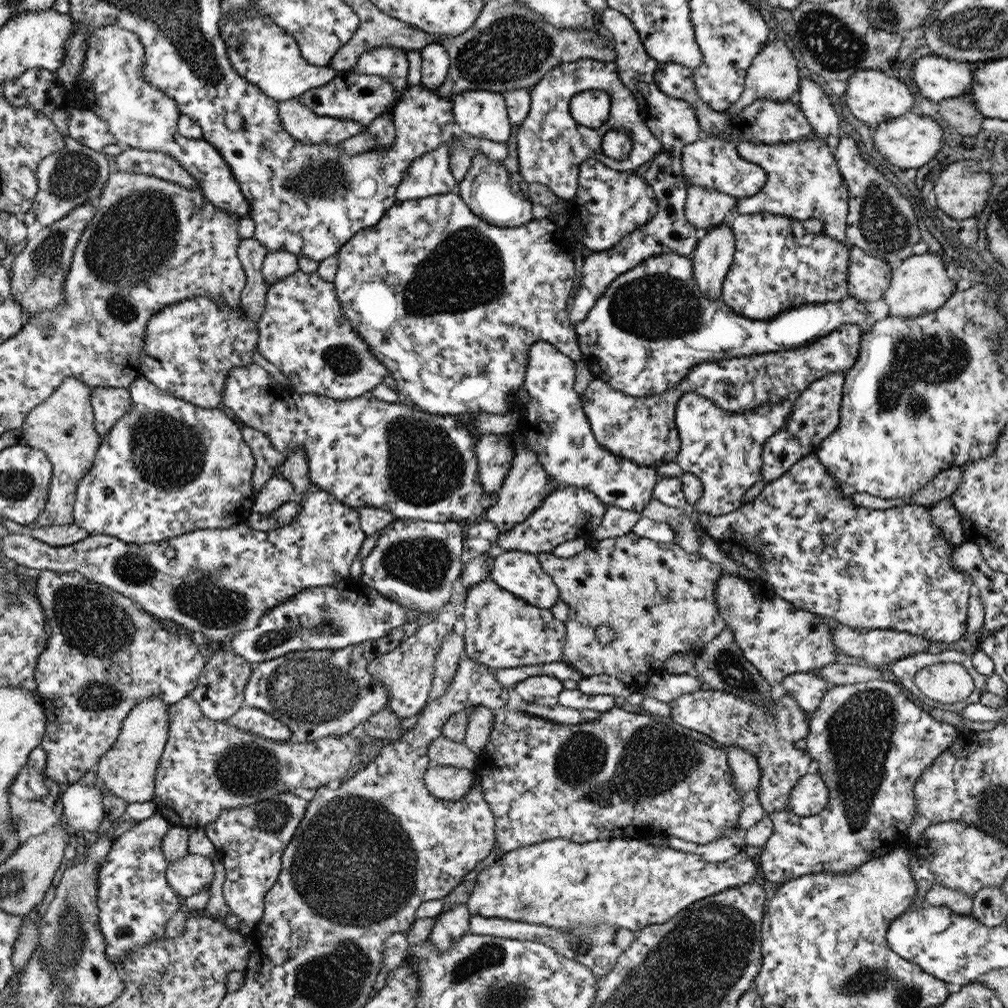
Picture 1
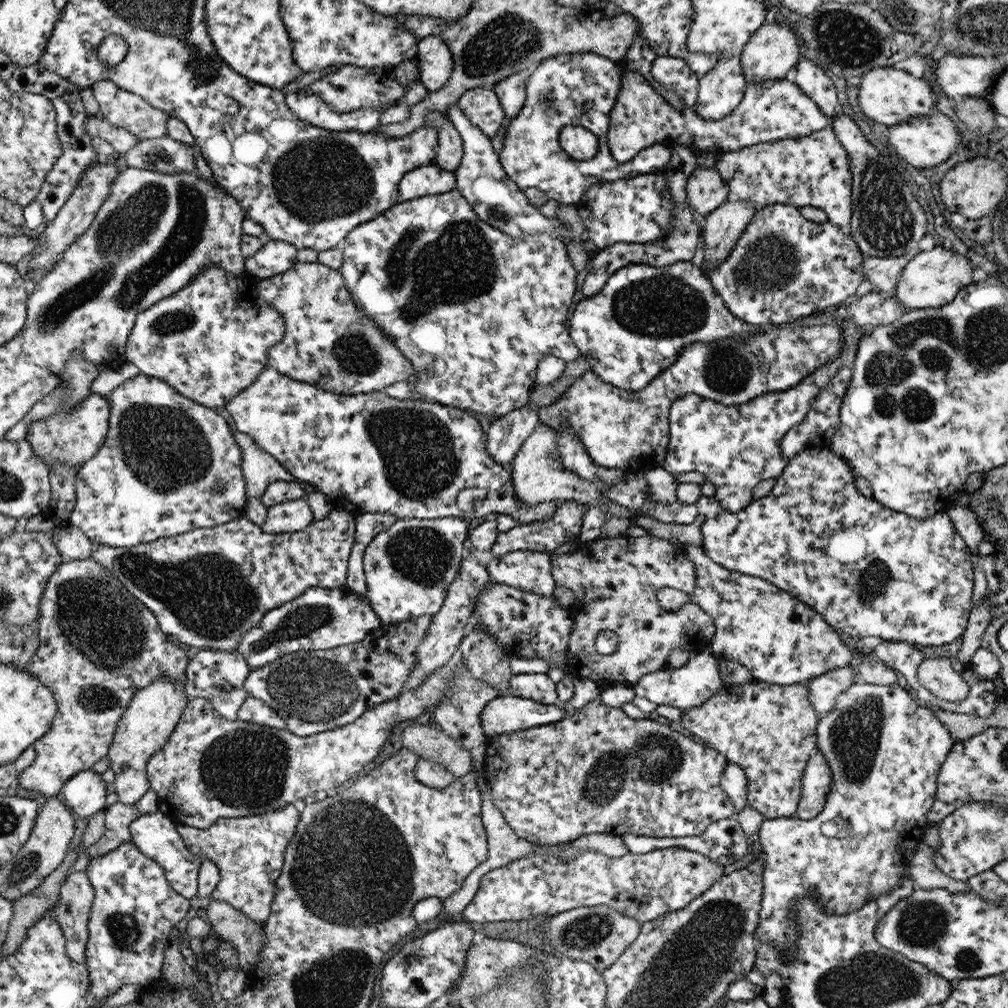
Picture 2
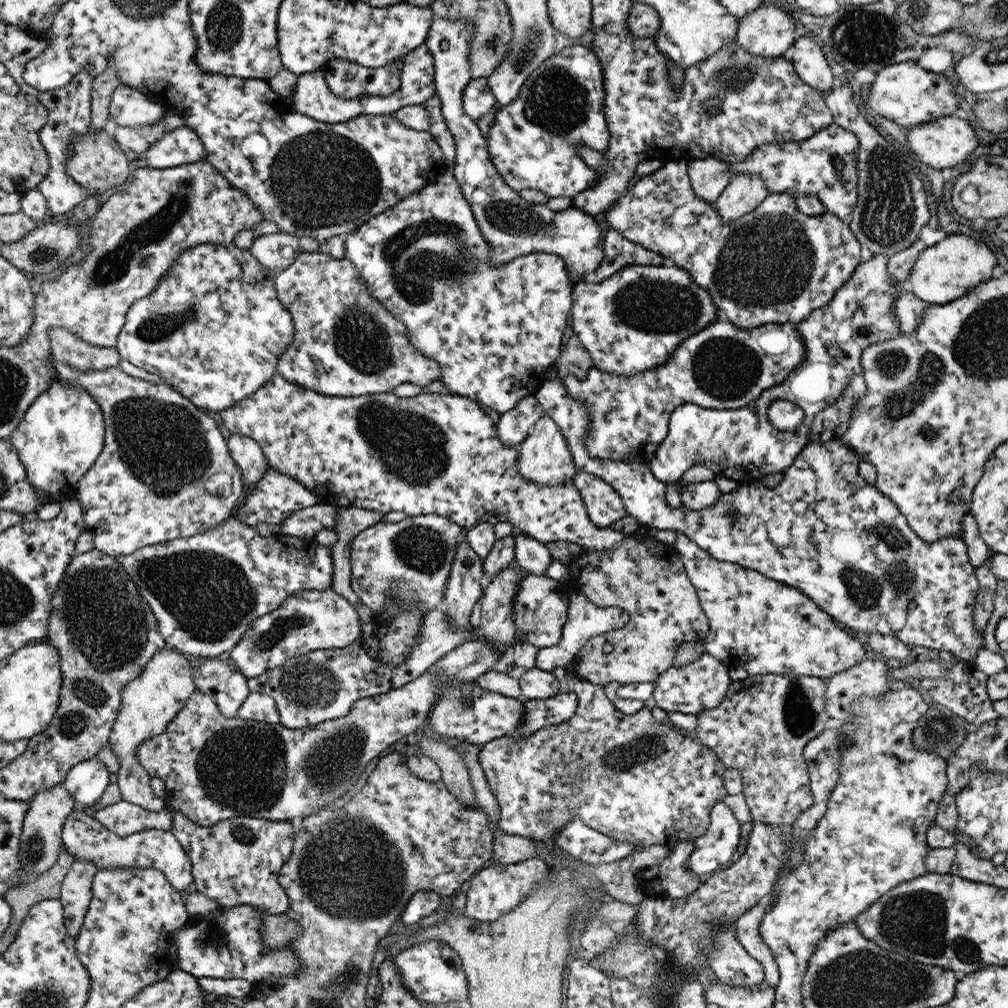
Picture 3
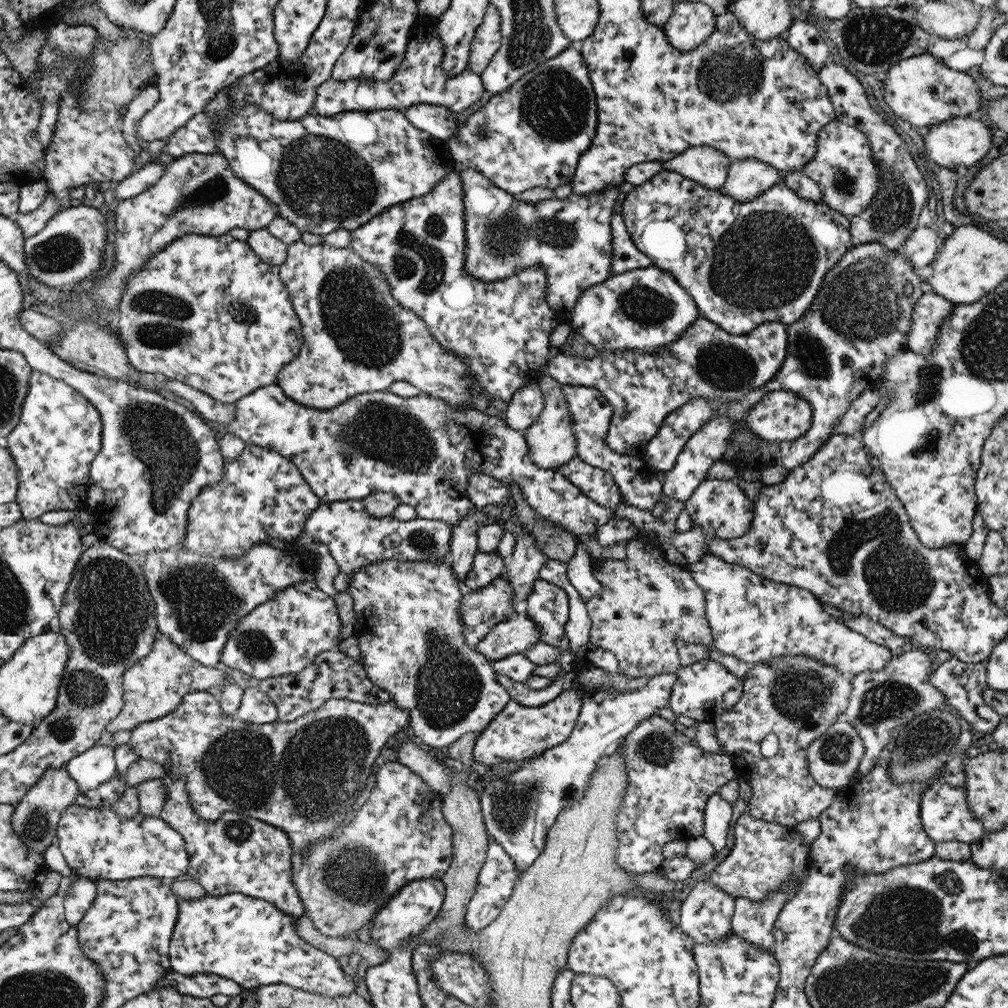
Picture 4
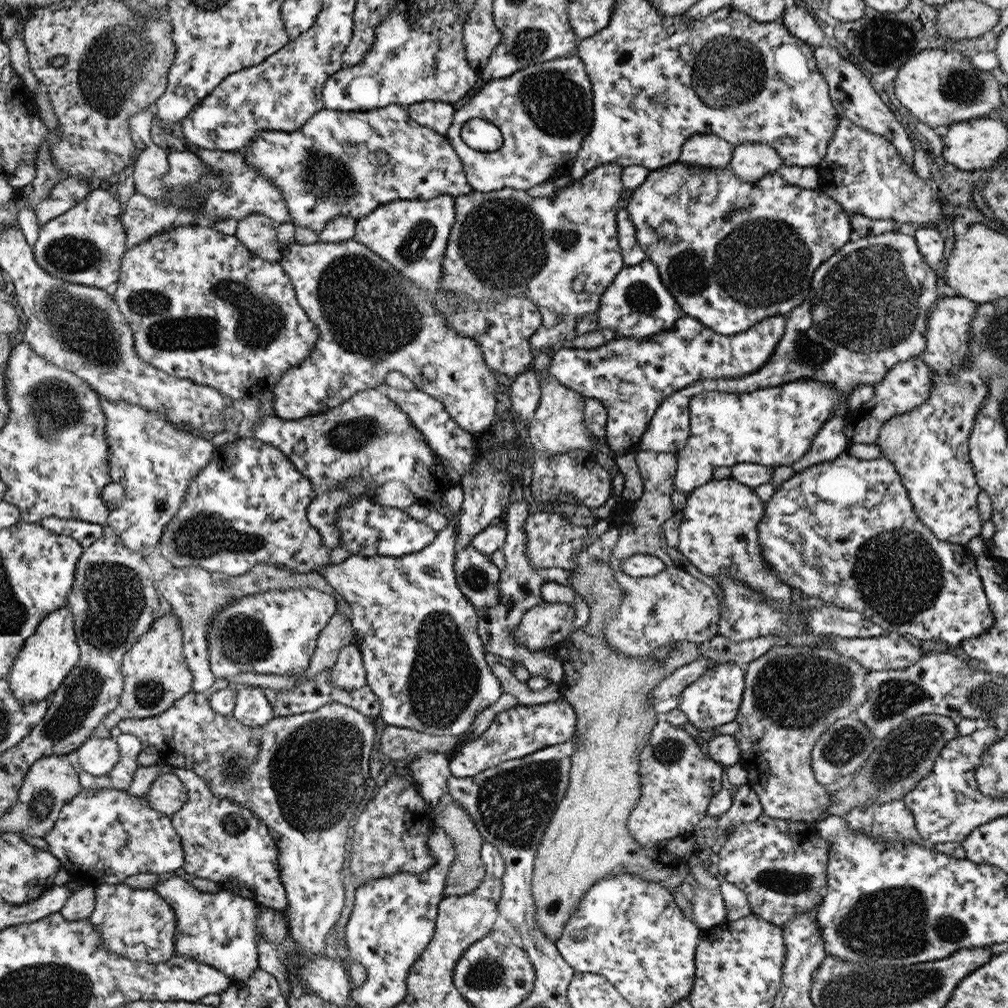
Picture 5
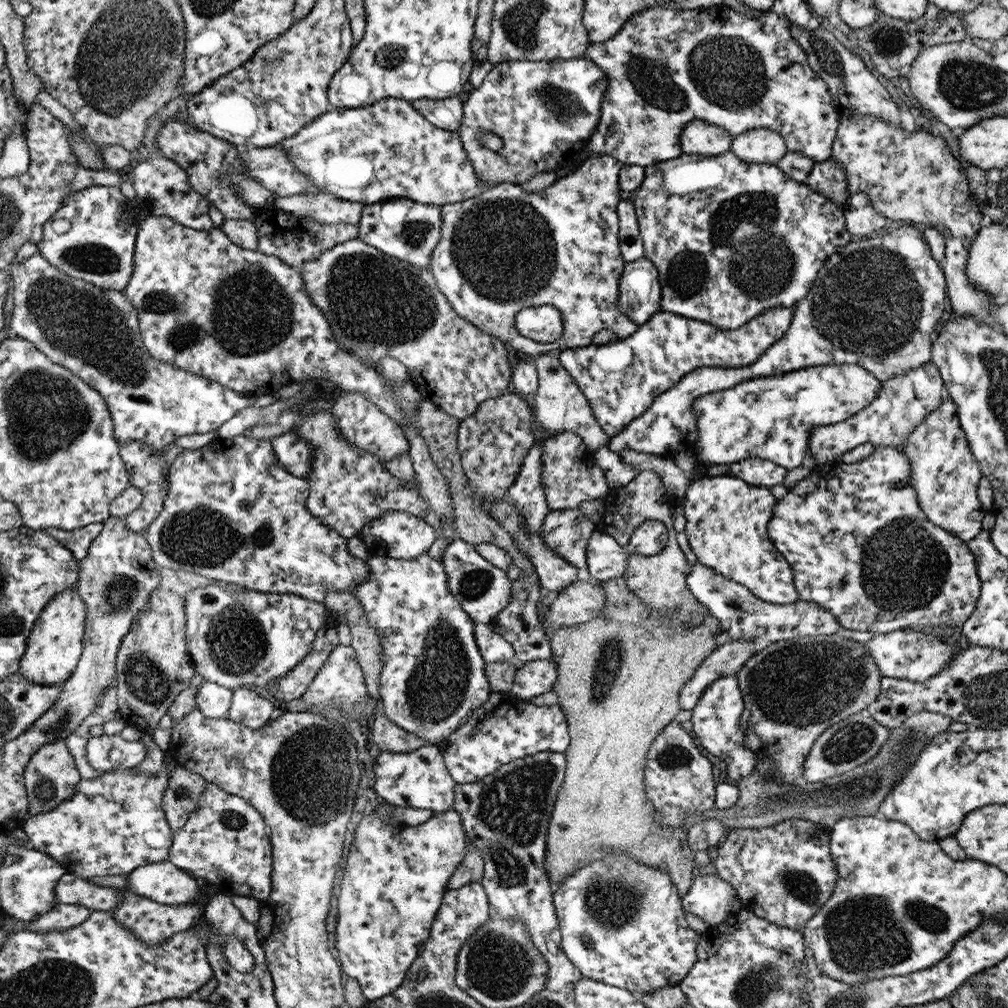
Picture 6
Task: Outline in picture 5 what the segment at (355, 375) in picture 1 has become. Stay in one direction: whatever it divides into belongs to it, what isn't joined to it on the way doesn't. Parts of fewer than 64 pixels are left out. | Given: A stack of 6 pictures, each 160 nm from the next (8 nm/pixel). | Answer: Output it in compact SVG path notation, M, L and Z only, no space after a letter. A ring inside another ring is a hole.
M348 239L342 242L322 242L319 240L308 245L298 244L297 242L292 243L284 251L280 264L283 266L285 273L292 278L295 293L301 306L307 311L310 318L312 318L317 329L320 330L319 340L317 340L317 344L313 348L313 353L308 360L302 362L300 366L293 366L292 369L284 373L274 388L273 406L275 407L275 414L278 414L280 418L297 420L316 416L321 412L334 409L361 390L376 389L378 386L383 386L388 372L396 371L411 378L416 389L442 402L448 414L450 414L452 421L458 423L464 431L475 436L480 436L482 432L486 432L486 428L490 428L490 424L494 423L498 380L496 380L496 373L488 366L483 350L480 348L477 340L461 335L447 321L447 316L442 311L439 311L430 299L427 300L427 296L412 281L405 279L403 274L399 270L396 270L395 266L392 266L392 263L380 258L380 255L377 255L367 246L364 246L364 243L355 241L354 239Z

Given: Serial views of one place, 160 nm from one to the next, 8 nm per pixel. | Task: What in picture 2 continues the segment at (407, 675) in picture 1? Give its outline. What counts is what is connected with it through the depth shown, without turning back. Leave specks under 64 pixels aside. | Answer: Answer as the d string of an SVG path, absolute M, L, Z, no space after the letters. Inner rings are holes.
M468 554L464 558L460 570L457 572L457 577L449 584L446 600L443 602L442 608L438 613L433 615L432 625L429 626L429 632L425 636L424 641L420 644L420 649L417 649L417 666L409 676L406 682L406 689L413 689L423 684L423 680L427 679L430 674L436 672L440 666L447 664L452 658L452 654L456 652L460 640L464 638L464 630L466 624L472 618L472 610L474 610L474 600L478 598L478 594L482 592L484 584L488 582L488 572L486 568L476 560L476 556Z

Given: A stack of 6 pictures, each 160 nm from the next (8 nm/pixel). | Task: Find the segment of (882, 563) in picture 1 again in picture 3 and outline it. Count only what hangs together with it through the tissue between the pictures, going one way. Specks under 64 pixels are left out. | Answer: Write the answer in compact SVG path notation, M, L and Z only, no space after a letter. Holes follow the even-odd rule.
M560 379L546 380L534 395L543 406L545 414L556 422L562 435L566 438L577 468L587 473L598 475L600 480L604 480L604 482L614 487L620 498L623 499L627 514L634 516L640 525L647 525L658 530L676 530L686 535L692 542L695 542L700 548L706 550L712 558L720 560L720 562L730 562L738 566L748 567L749 569L761 572L764 576L776 582L796 587L805 595L808 595L824 612L827 612L833 618L834 622L840 622L840 624L858 630L862 634L865 632L869 636L872 633L894 635L912 647L924 646L924 648L929 648L933 651L934 655L941 650L948 650L948 652L952 652L957 658L961 658L962 661L974 660L980 649L986 647L983 634L979 635L979 630L975 623L975 604L979 589L979 580L975 575L975 569L969 562L966 543L958 536L947 536L947 538L943 538L943 540L939 540L938 542L926 542L922 540L910 528L907 518L898 510L892 499L886 498L882 492L876 490L874 485L868 484L864 478L860 477L858 465L861 460L858 458L856 450L844 446L840 439L822 442L822 444L810 441L804 450L798 454L794 463L783 472L782 481L774 488L766 488L766 486L762 486L760 481L756 481L741 486L732 493L722 494L722 497L717 500L716 504L704 510L692 510L691 508L686 508L684 505L672 508L669 504L666 504L666 483L656 480L647 462L618 462L618 460L596 459L588 456L588 452L584 448L584 442L586 442L586 429L588 429L588 421L590 421L588 417L591 416L591 412L583 405L582 401L575 399L567 391L565 384Z

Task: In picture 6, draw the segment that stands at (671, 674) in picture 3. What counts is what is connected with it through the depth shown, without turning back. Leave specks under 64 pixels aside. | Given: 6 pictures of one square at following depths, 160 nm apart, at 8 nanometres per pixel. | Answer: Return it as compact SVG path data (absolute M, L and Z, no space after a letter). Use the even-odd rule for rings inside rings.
M722 676L717 678L700 696L697 705L692 709L692 723L700 744L723 762L723 772L732 780L742 780L756 768L757 752L743 745L745 734L740 729L740 716L744 712L745 704L736 676Z

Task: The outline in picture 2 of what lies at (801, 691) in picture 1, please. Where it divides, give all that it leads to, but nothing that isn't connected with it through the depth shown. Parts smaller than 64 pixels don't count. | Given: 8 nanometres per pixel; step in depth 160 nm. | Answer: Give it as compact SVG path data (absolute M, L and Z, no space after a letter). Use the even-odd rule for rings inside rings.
M846 665L844 668L831 670L822 676L804 682L809 688L808 698L814 710L820 716L833 710L838 696L856 682L855 676L853 666Z

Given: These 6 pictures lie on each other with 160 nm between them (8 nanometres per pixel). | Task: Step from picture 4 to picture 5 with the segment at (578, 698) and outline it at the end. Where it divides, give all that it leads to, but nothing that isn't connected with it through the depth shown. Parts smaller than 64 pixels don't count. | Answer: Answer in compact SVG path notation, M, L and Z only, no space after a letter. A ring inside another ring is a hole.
M561 697L559 700L536 706L517 704L500 712L489 728L478 737L463 741L450 760L451 776L468 778L491 769L507 760L527 757L529 754L554 745L560 745L576 736L578 715L573 706Z

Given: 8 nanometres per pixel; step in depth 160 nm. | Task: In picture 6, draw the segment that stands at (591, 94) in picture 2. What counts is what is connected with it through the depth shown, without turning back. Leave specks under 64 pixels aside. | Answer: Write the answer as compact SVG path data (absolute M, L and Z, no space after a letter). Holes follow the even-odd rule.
M585 57L556 61L510 61L495 64L492 70L464 103L463 124L459 132L467 154L475 166L477 175L487 188L500 183L521 185L540 173L553 173L564 167L575 167L580 161L580 152L589 143L601 120L601 107L608 89L608 79L592 59ZM481 132L493 132L503 142L503 147L495 153L479 140Z

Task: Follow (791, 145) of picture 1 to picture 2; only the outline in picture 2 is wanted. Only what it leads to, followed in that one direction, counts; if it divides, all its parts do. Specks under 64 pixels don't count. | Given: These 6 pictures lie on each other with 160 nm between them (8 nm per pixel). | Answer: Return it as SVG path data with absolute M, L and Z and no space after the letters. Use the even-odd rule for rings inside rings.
M832 126L797 139L780 139L770 142L756 143L734 152L720 154L716 167L729 186L734 198L755 204L757 210L772 203L784 203L795 206L815 206L823 210L828 221L842 229L847 229L851 222L851 176L848 153Z

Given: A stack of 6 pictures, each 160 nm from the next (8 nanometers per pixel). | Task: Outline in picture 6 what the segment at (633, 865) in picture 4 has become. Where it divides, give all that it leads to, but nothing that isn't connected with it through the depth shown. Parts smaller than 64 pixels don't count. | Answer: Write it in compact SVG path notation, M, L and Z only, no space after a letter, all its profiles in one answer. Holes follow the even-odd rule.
M678 721L665 726L652 741L651 750L647 753L645 778L647 794L657 808L655 817L665 825L681 827L683 820L692 813L701 814L715 806L716 781L712 764L700 753L692 736Z

